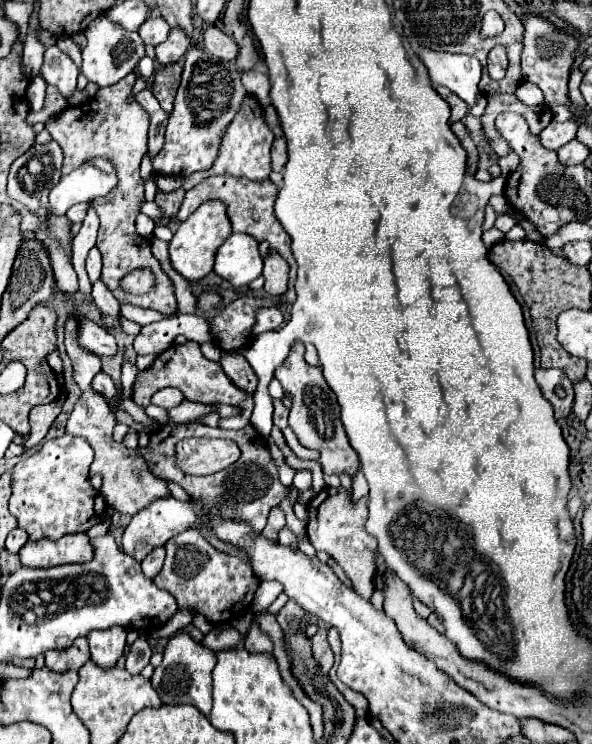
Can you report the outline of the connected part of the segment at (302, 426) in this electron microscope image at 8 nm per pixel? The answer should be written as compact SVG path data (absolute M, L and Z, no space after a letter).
M294 344L290 350L290 356L284 360L284 364L276 370L274 378L282 384L284 396L292 400L290 408L290 428L300 438L300 442L306 448L320 450L320 462L324 474L340 474L350 472L354 474L360 466L360 460L354 452L354 448L348 444L348 436L344 432L342 420L340 420L340 406L336 402L336 394L332 388L328 388L322 370L318 366L310 366L304 360L304 344Z

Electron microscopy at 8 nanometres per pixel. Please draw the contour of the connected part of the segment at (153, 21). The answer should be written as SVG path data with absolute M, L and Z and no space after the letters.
M160 16L148 18L148 20L140 26L140 30L138 30L138 34L142 36L142 40L144 40L146 46L158 46L160 42L166 40L168 32L170 32L170 26L168 26L166 20L160 18Z

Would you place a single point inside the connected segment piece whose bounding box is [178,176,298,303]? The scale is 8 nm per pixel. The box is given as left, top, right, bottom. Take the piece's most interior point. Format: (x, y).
(253, 202)

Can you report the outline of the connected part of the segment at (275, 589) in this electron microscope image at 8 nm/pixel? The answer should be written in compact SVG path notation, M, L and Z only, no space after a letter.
M262 580L256 594L254 594L254 600L252 600L252 610L254 612L260 612L260 610L266 610L276 598L278 594L282 592L282 584L278 584L278 580Z

